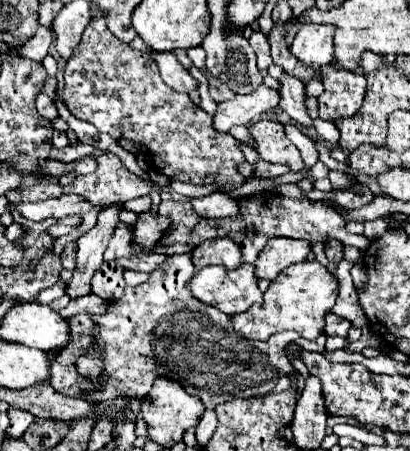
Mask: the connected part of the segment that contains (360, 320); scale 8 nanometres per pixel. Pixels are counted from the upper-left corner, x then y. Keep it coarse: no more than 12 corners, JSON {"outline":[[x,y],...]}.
{"outline":[[345,259],[337,265],[340,295],[334,313],[362,329],[368,325],[358,305],[350,270]]}

